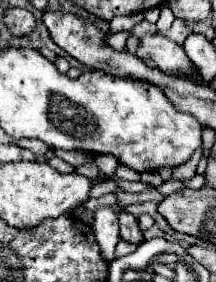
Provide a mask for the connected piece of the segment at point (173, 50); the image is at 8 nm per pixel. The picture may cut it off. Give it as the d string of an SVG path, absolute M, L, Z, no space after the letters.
M144 34L138 42L138 50L136 56L142 60L152 60L156 62L156 66L162 72L170 72L170 70L178 70L182 76L188 76L194 68L194 64L188 60L188 56L184 54L182 46L172 42L170 38L162 36L162 34Z

